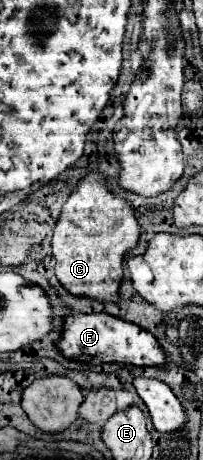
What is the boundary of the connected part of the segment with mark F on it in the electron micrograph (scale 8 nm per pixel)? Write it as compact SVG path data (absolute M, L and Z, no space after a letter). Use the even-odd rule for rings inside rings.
M69 314L65 318L65 328L63 328L63 338L57 342L59 350L67 358L83 360L89 364L101 364L101 362L119 362L119 364L129 364L129 366L165 366L167 354L157 342L157 338L149 332L143 330L137 324L131 324L127 320L115 318L111 314Z

